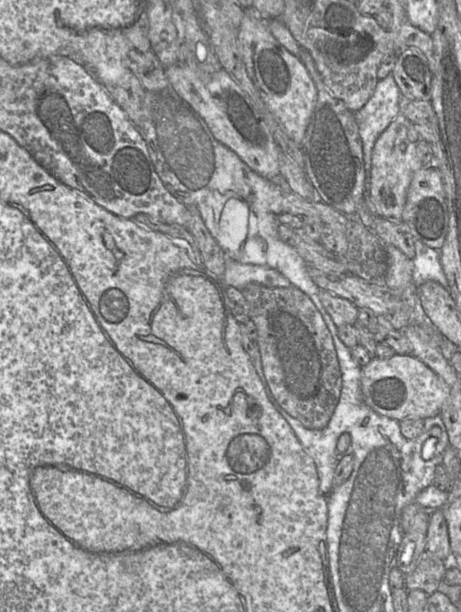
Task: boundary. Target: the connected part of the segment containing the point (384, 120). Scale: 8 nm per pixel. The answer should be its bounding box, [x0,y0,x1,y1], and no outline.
[355,73,401,196]

